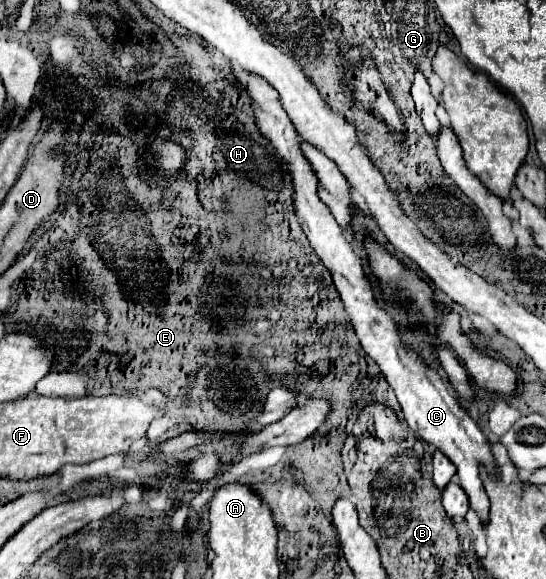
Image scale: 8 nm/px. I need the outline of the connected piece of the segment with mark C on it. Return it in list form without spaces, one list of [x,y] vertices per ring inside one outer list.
[[[235,70],[235,78],[251,96],[251,110],[255,116],[255,126],[261,132],[265,140],[277,150],[279,158],[285,162],[289,174],[291,174],[291,190],[293,190],[293,206],[295,214],[299,218],[299,224],[303,232],[307,234],[311,246],[327,266],[327,270],[333,276],[335,288],[345,304],[345,310],[351,316],[351,322],[355,326],[355,332],[359,336],[359,342],[363,350],[379,364],[383,376],[395,390],[395,396],[401,404],[401,410],[405,414],[407,424],[411,430],[425,442],[435,444],[437,450],[441,450],[457,468],[457,474],[461,478],[461,488],[467,492],[473,508],[479,512],[481,522],[487,522],[489,516],[489,498],[483,490],[481,478],[479,478],[479,462],[485,462],[489,470],[493,470],[493,454],[489,448],[487,438],[479,430],[479,426],[469,418],[469,414],[459,406],[455,392],[441,380],[437,370],[431,370],[423,364],[419,354],[415,350],[409,350],[397,332],[397,322],[377,304],[373,298],[371,282],[365,276],[361,258],[353,252],[349,240],[343,236],[341,226],[337,226],[337,220],[325,208],[325,204],[317,196],[317,178],[313,176],[311,166],[307,164],[305,156],[299,150],[299,136],[295,126],[291,124],[287,112],[283,110],[277,92],[261,78],[259,74],[245,74],[245,70]]]

